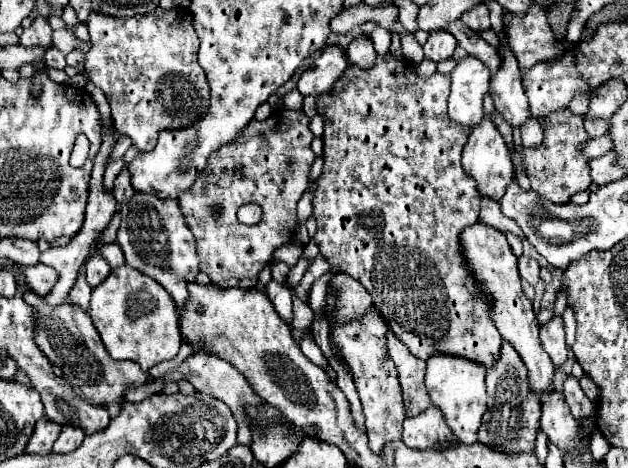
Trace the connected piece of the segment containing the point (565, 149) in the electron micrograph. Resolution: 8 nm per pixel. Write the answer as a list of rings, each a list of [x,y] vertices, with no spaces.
[[[569,109],[547,115],[543,131],[545,139],[539,149],[523,149],[523,163],[527,167],[527,177],[531,179],[531,189],[553,203],[569,203],[575,193],[585,191],[591,185],[589,157],[581,153],[583,143],[591,137],[583,129],[583,117],[571,113]]]

